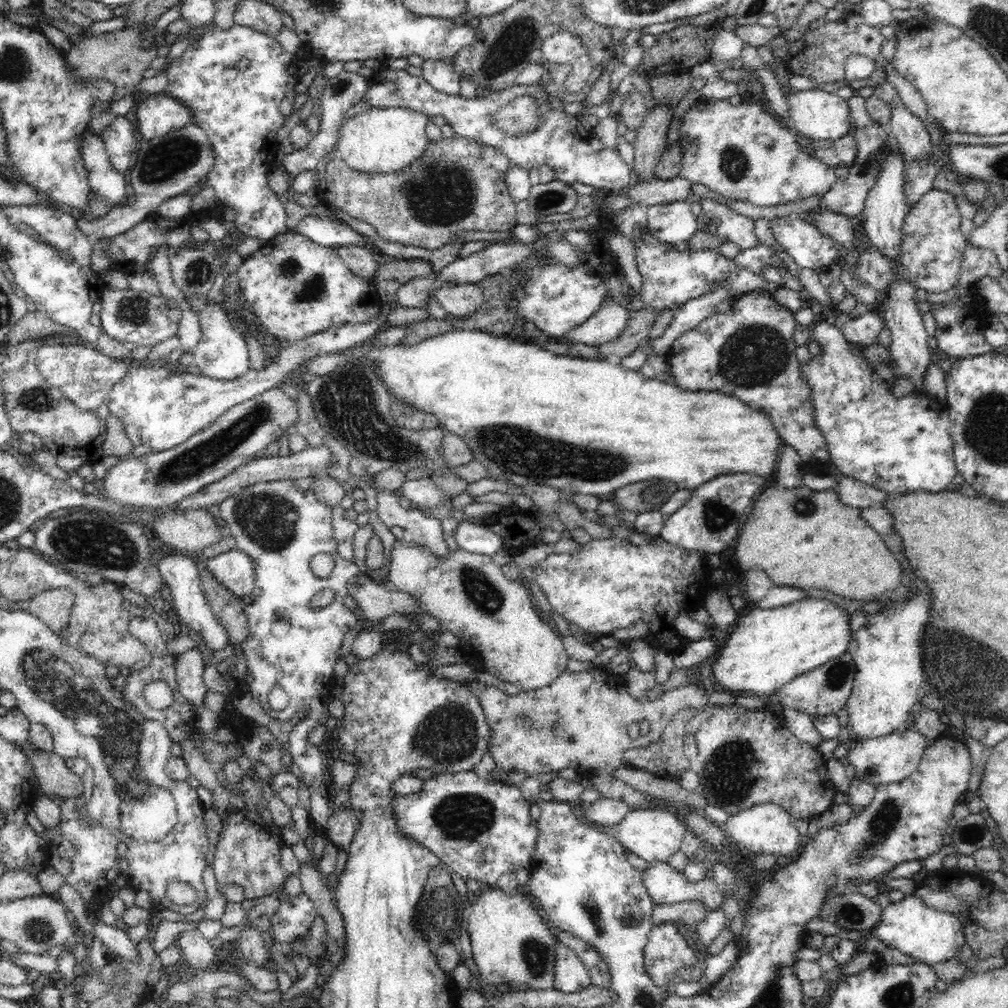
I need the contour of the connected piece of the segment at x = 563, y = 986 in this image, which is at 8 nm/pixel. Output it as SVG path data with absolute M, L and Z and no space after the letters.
M557 944L554 966L554 988L565 993L578 992L592 985L591 976L584 963L565 944Z

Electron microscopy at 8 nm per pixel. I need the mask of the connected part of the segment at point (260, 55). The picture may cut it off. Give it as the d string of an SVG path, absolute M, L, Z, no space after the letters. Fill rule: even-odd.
M236 24L226 30L214 27L212 31L205 32L186 48L182 56L173 58L167 68L167 85L164 93L191 110L192 122L206 131L215 152L213 169L204 180L205 186L215 190L216 199L210 210L212 213L220 212L224 207L232 206L236 211L234 226L237 230L245 236L264 242L288 232L286 210L278 194L268 185L266 174L270 172L272 158L280 153L278 130L286 122L286 117L282 115L278 106L288 93L303 85L298 64L295 55L284 50L277 38ZM242 58L249 60L250 66L239 70L236 68L236 62Z

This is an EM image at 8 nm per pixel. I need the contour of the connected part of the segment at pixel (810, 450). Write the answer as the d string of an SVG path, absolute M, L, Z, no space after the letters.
M754 288L734 300L730 311L710 314L694 330L680 336L666 358L674 375L673 382L678 388L686 392L726 392L752 409L762 409L770 417L781 439L798 451L806 466L817 469L824 466L830 455L826 437L814 424L810 385L804 381L802 364L796 357L797 345L793 340L796 325L794 312L778 304L769 291Z

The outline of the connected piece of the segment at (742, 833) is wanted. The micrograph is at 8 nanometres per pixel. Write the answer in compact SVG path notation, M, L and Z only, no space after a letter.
M774 803L754 804L750 808L742 809L742 812L730 815L723 829L728 837L734 838L732 843L746 857L768 854L794 860L803 852L805 841L803 834L796 830L790 814Z

